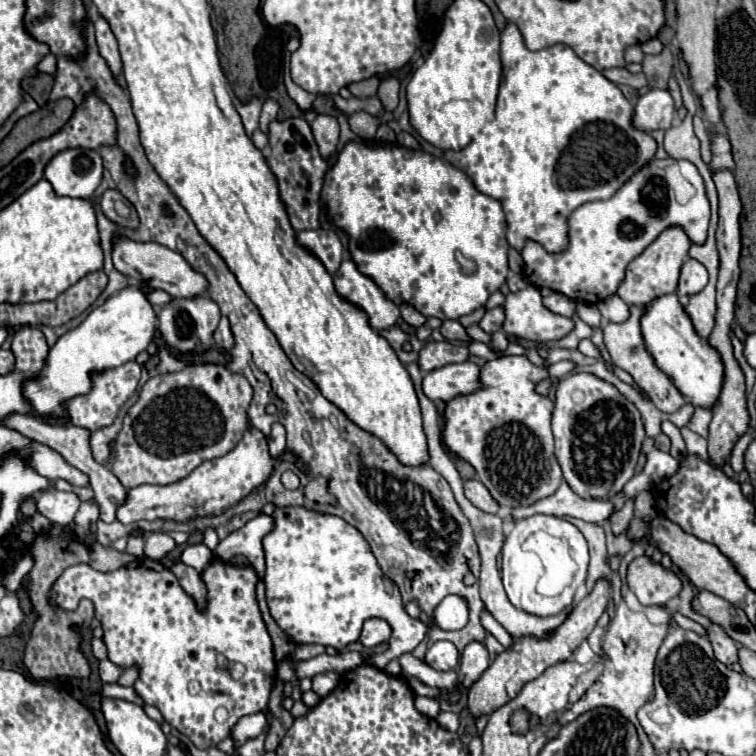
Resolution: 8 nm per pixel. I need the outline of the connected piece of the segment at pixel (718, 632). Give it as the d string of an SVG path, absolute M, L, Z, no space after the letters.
M710 625L708 635L710 635L710 643L714 647L714 655L718 657L718 661L722 661L722 665L726 667L732 667L738 661L736 643L718 625Z

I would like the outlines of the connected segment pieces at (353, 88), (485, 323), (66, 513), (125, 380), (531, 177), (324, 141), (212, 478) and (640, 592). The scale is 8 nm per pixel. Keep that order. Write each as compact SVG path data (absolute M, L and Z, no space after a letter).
M370 77L370 79L364 79L364 81L348 85L348 89L350 89L350 93L354 97L376 97L378 95L378 85L380 85L380 79Z
M496 307L496 309L490 309L486 311L486 315L482 317L482 321L478 323L480 329L484 329L486 333L494 333L500 329L500 325L504 323L504 309L502 307Z
M54 489L54 491L40 493L36 497L36 507L50 521L60 523L60 525L68 525L80 507L80 499L72 491L56 491Z
M130 361L126 365L120 365L116 369L108 369L102 375L94 377L92 391L88 395L82 395L82 397L76 397L76 399L70 401L70 421L68 421L68 425L80 425L80 427L86 427L90 431L112 425L118 409L136 391L138 379L140 379L140 365L134 363L134 361Z
M508 23L506 29L502 31L500 59L502 59L502 65L504 65L504 81L502 81L500 91L498 91L492 119L480 123L480 127L478 127L476 135L473 135L474 138L470 145L466 145L460 151L444 151L444 159L448 163L452 163L454 167L462 169L464 173L468 173L468 177L474 181L478 191L482 191L484 195L494 197L496 201L500 201L500 205L504 209L504 215L506 215L506 221L508 221L506 237L508 237L510 247L514 247L516 251L522 251L526 241L538 241L546 251L556 253L556 251L562 251L568 245L568 239L566 239L566 229L568 229L566 227L566 219L568 219L568 215L574 209L578 209L580 205L588 203L588 201L612 197L618 187L622 187L638 169L642 169L654 157L656 143L654 143L654 139L648 133L642 133L642 131L638 131L638 129L634 129L630 125L634 107L628 103L628 99L622 95L622 91L614 83L610 83L600 71L596 71L594 67L584 63L568 45L558 43L558 45L552 45L552 47L546 47L546 49L540 49L540 51L528 51L524 41L522 41L522 35L520 35L518 27L514 23Z
M316 115L316 119L310 123L314 139L320 147L320 153L324 159L328 159L338 145L338 121L330 115Z
M248 427L242 441L226 455L204 461L198 469L194 469L186 479L176 481L172 485L138 485L126 491L126 501L118 507L116 519L126 523L134 523L140 519L154 521L176 521L186 523L196 517L216 517L226 509L234 507L246 495L250 495L260 483L264 483L272 473L274 461L268 453L268 441L262 431Z
M638 557L628 565L626 581L642 605L664 605L682 589L682 581L672 571L654 565L646 557Z

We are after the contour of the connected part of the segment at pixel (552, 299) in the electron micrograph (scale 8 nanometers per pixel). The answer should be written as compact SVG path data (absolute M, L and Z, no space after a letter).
M552 293L550 297L544 297L544 305L546 305L546 309L550 309L552 313L558 313L562 317L572 317L574 307L576 307L576 303L562 293Z

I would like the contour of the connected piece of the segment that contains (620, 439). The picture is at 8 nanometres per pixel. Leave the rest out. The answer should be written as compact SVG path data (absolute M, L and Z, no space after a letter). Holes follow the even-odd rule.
M574 373L558 381L552 431L564 479L582 499L608 499L620 493L634 475L640 445L646 437L640 411L614 385L592 373ZM600 425L604 433L596 433ZM588 437L592 437L592 445L586 443Z

